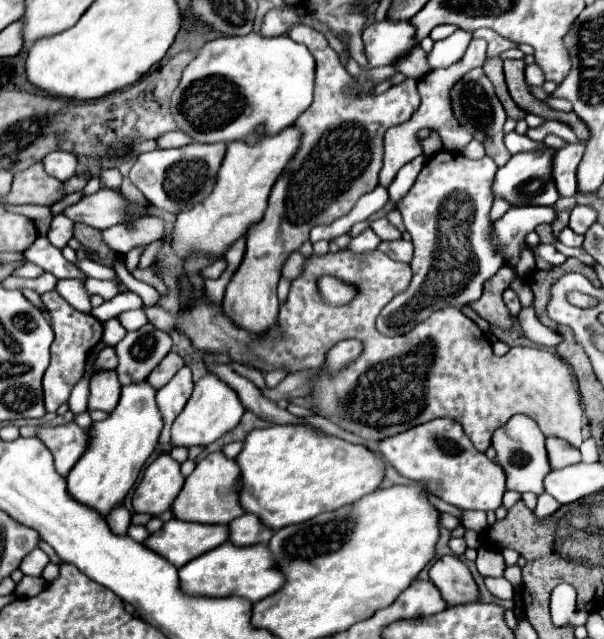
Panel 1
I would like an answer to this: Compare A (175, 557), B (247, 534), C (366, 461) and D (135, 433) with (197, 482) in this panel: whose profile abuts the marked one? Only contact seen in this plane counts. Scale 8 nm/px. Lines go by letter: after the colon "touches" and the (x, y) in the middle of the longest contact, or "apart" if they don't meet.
A: touches (199, 523)
B: touches (235, 518)
C: touches (240, 486)
D: apart

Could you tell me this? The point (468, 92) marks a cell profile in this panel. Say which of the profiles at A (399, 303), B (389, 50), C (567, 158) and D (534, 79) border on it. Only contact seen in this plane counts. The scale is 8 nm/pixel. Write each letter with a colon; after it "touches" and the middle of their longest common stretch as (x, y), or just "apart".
A: touches (493, 160)
B: apart
C: apart
D: apart

